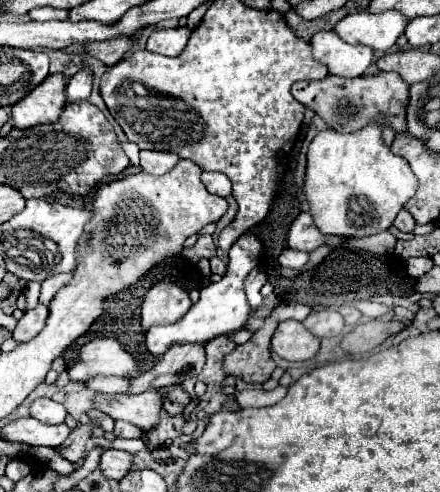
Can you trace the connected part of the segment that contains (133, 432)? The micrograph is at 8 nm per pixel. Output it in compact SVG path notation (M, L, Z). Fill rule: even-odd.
M115 420L113 432L121 438L139 438L139 436L143 436L143 432L137 426L133 426L129 422L123 422L123 420Z

